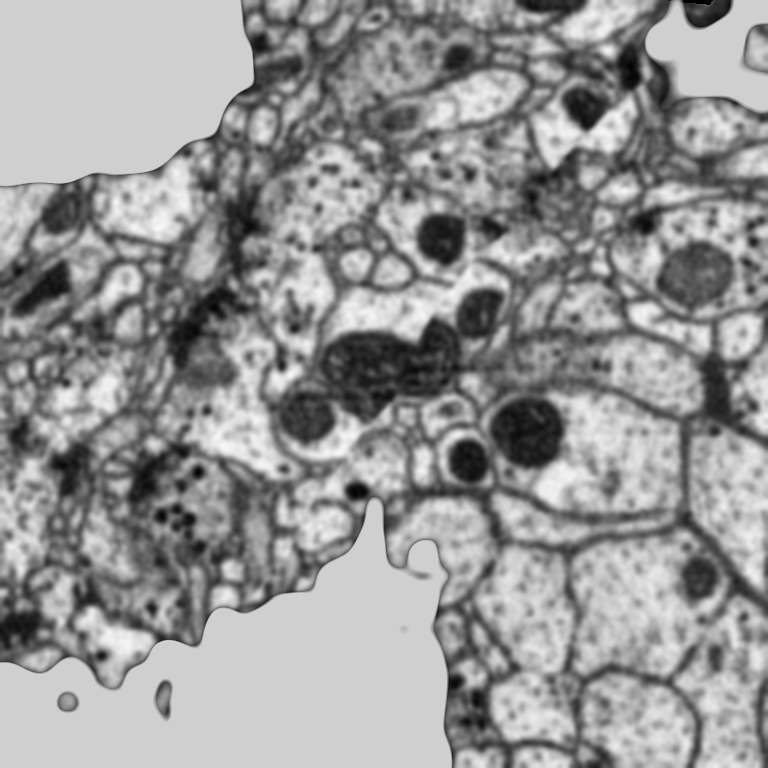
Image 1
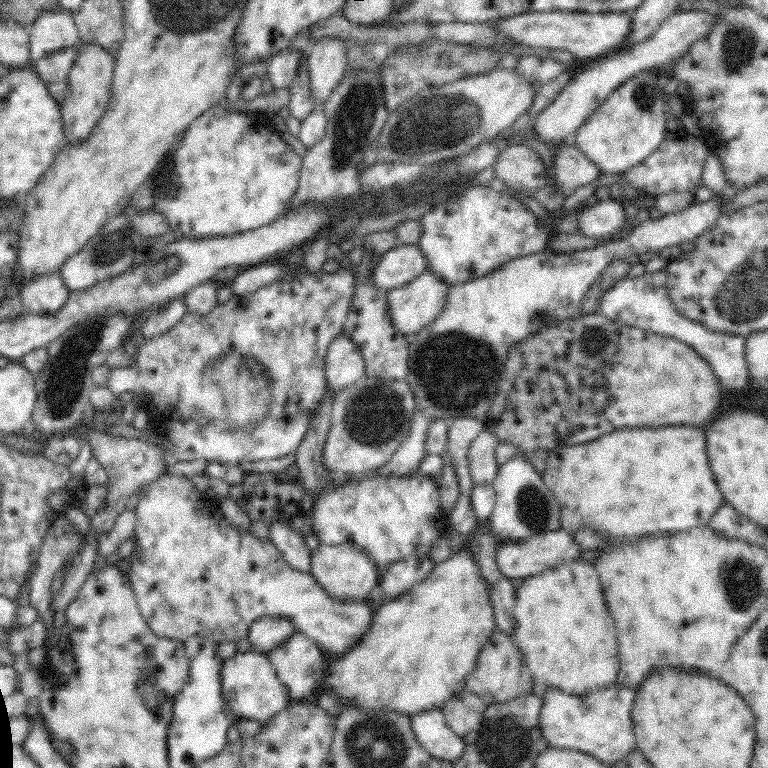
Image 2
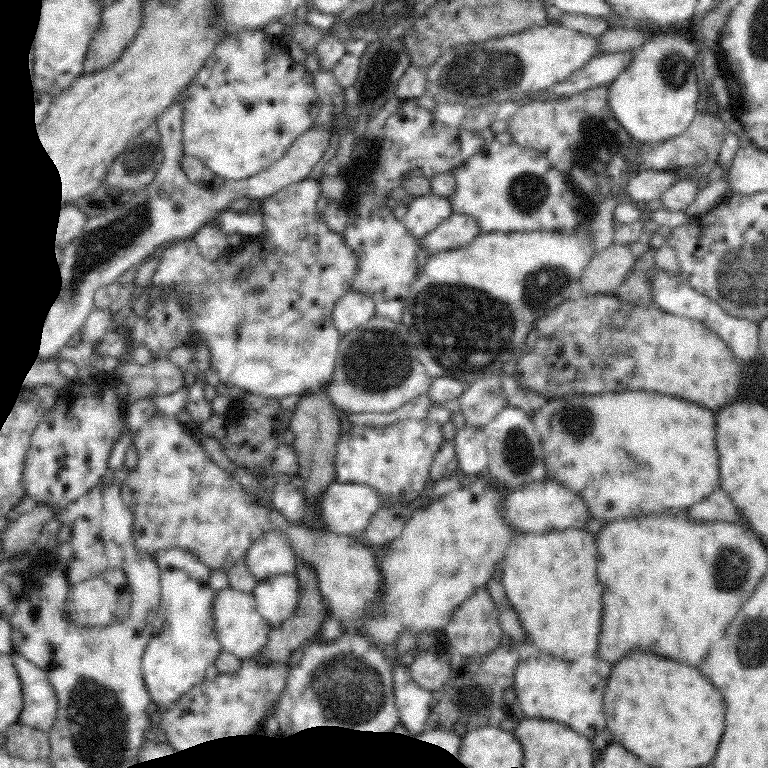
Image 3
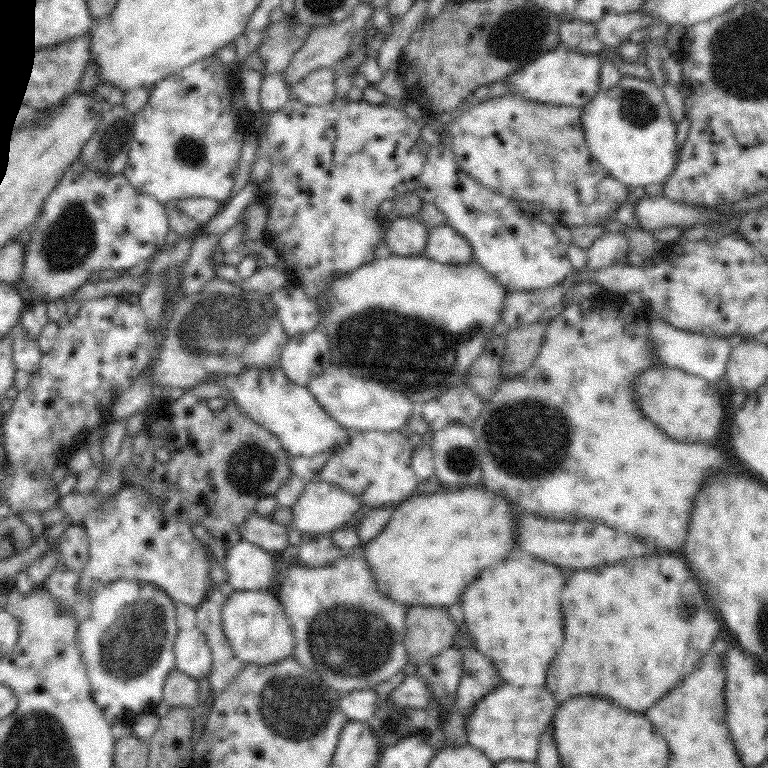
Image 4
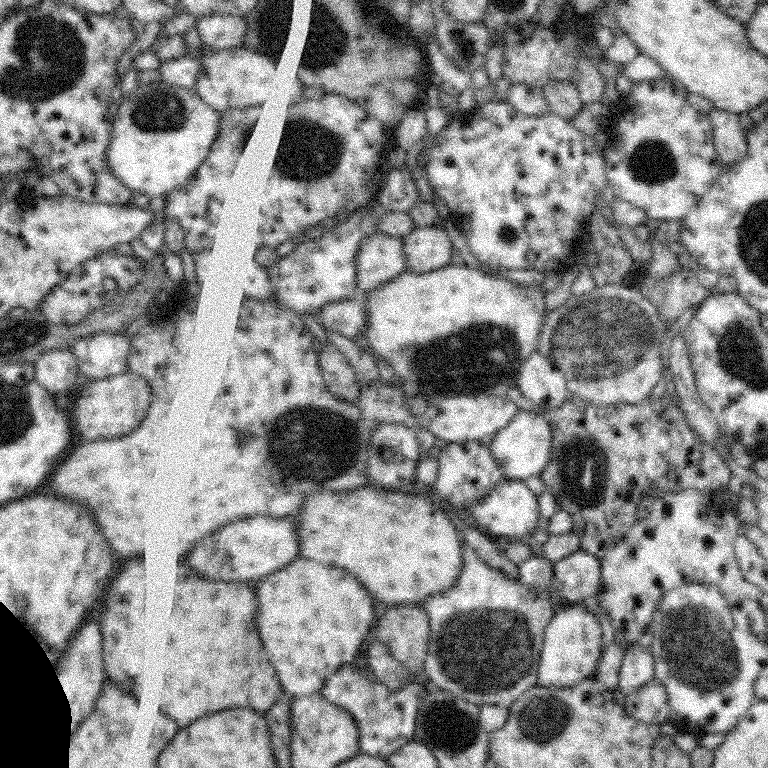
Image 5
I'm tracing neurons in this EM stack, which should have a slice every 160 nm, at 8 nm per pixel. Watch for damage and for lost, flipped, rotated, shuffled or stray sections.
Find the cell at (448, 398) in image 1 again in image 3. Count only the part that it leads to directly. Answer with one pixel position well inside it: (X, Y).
(484, 399)

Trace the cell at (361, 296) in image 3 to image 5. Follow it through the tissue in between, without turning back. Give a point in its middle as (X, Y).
(539, 381)

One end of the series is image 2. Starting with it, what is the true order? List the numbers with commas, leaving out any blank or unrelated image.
2, 3, 1, 4, 5

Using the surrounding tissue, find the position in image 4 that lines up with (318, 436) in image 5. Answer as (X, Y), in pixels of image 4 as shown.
(525, 425)

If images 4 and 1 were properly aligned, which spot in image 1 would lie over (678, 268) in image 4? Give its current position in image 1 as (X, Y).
(665, 242)

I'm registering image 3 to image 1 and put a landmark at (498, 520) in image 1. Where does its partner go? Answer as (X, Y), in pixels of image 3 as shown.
(542, 501)

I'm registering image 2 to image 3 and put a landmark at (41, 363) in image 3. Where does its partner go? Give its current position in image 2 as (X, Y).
(42, 449)

